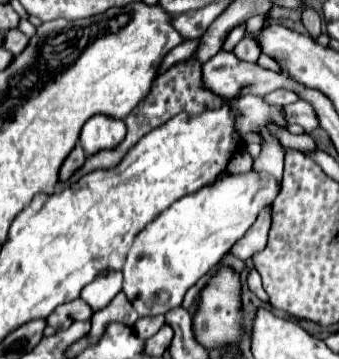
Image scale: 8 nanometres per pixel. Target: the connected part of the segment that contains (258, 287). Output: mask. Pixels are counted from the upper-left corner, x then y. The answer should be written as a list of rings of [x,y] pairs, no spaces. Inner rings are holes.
[[[251,269],[251,273],[249,273],[249,279],[247,279],[247,283],[249,283],[249,289],[263,301],[263,303],[269,303],[269,297],[267,297],[267,291],[263,289],[263,285],[261,285],[261,277],[259,277],[259,273],[255,271],[255,269]]]

